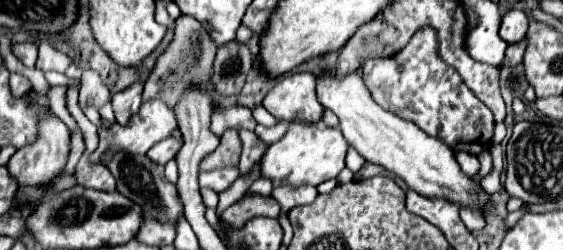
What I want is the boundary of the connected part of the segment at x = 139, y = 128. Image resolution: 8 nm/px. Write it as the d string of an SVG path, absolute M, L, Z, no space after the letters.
M145 100L143 106L141 106L141 110L139 110L139 114L135 114L127 126L119 126L119 124L117 124L117 126L113 126L111 130L105 130L105 128L101 126L101 118L99 118L97 108L93 108L93 106L83 106L81 110L83 110L83 114L99 128L99 148L97 148L97 152L91 156L91 160L97 162L97 164L101 162L101 154L103 154L107 148L125 150L125 152L129 152L129 154L147 154L149 148L153 148L153 144L157 144L157 142L169 138L169 136L179 128L179 126L177 126L175 112L173 112L169 106L165 106L163 100Z

